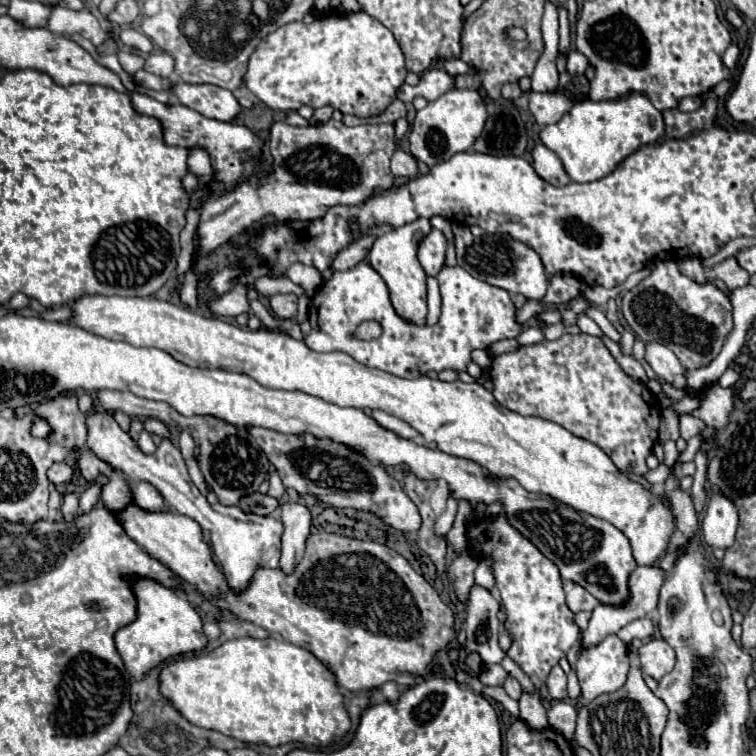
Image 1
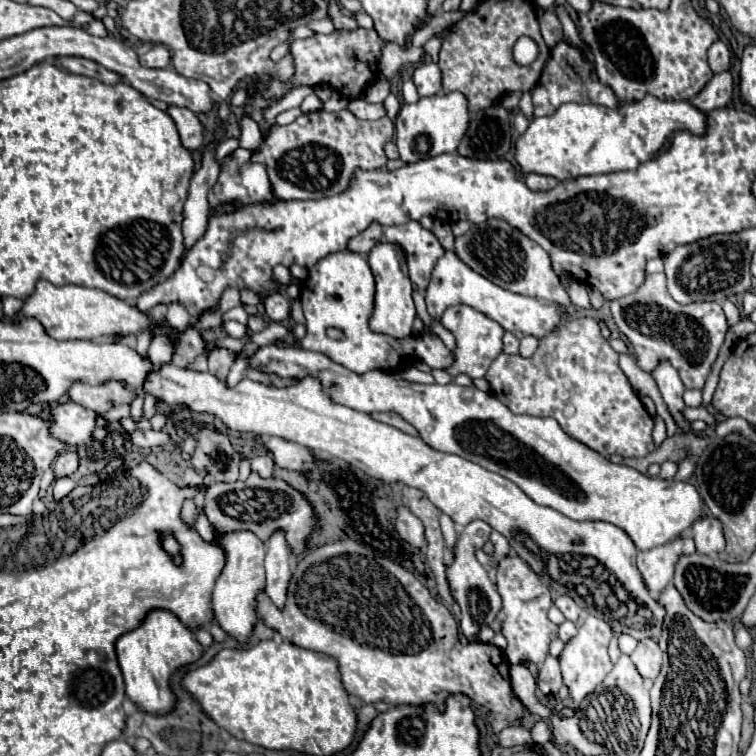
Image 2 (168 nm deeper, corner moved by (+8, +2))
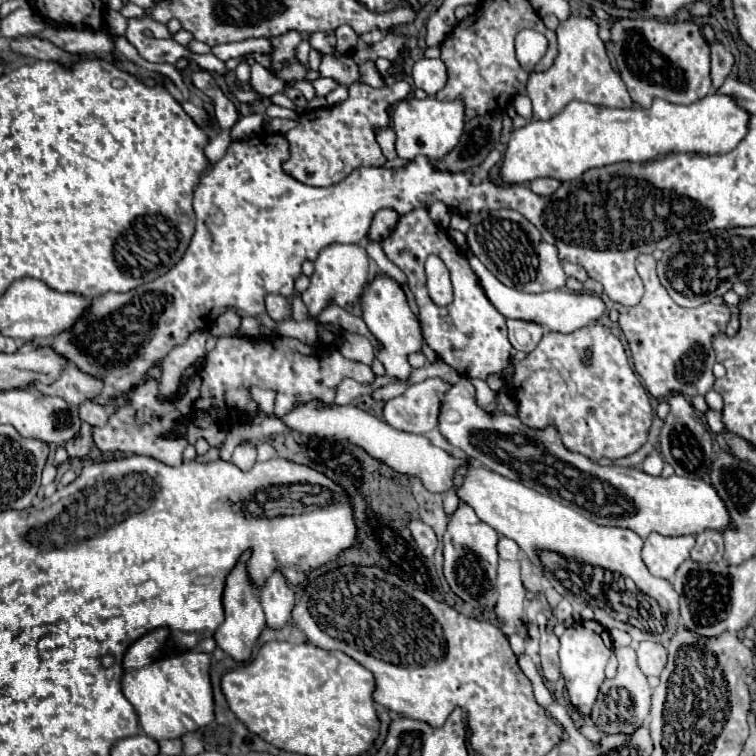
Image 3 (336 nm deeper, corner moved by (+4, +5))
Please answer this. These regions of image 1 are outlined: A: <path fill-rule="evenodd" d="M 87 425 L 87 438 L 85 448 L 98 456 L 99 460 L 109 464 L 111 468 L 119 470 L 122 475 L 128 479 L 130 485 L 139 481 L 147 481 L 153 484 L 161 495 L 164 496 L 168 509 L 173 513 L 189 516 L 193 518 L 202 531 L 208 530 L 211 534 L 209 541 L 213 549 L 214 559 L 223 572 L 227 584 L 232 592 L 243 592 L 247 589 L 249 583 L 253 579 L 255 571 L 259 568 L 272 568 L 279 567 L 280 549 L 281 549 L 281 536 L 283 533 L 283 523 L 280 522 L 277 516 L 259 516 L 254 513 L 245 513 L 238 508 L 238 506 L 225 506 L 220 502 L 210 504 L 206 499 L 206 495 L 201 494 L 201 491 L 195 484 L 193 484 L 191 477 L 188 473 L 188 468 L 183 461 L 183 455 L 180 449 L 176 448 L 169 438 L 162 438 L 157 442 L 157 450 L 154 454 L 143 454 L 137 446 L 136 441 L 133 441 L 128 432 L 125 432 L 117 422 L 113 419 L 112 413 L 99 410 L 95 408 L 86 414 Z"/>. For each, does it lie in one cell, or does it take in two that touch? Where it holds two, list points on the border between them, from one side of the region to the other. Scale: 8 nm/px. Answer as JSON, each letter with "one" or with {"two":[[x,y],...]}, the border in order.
{"A":"one"}

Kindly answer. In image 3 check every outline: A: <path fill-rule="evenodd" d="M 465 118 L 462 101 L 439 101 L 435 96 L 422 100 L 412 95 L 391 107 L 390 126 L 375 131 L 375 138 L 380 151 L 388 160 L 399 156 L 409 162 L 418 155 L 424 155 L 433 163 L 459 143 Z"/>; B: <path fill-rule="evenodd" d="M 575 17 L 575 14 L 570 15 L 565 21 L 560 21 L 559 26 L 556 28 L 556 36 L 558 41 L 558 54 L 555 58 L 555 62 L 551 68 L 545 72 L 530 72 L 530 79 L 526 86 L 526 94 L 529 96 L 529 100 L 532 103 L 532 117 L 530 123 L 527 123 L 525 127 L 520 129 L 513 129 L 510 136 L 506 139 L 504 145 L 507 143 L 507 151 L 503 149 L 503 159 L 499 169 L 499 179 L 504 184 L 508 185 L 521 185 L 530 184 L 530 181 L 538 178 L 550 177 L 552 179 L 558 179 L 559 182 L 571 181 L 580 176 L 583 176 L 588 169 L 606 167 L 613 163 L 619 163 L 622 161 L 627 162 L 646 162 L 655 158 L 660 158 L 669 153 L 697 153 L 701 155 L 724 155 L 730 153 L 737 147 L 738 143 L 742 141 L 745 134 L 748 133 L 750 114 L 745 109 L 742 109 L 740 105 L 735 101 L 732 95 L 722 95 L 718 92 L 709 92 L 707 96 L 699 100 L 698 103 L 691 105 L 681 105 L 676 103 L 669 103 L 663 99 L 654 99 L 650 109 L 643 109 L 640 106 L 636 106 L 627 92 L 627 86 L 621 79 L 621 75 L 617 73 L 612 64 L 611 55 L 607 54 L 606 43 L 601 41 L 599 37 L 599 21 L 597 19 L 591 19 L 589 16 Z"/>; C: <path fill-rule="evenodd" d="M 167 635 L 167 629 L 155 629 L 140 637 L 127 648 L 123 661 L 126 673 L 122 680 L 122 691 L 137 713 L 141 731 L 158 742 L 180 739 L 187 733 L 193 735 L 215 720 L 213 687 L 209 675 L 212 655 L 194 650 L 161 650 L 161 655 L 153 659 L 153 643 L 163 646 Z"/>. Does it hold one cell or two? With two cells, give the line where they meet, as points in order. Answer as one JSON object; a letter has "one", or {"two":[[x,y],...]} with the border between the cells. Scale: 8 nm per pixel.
{"A":{"two":[[391,126],[395,135],[394,150],[398,155]]},"B":{"two":[[635,105],[628,108],[617,108],[574,99],[561,112],[547,120],[530,120]]},"C":"one"}

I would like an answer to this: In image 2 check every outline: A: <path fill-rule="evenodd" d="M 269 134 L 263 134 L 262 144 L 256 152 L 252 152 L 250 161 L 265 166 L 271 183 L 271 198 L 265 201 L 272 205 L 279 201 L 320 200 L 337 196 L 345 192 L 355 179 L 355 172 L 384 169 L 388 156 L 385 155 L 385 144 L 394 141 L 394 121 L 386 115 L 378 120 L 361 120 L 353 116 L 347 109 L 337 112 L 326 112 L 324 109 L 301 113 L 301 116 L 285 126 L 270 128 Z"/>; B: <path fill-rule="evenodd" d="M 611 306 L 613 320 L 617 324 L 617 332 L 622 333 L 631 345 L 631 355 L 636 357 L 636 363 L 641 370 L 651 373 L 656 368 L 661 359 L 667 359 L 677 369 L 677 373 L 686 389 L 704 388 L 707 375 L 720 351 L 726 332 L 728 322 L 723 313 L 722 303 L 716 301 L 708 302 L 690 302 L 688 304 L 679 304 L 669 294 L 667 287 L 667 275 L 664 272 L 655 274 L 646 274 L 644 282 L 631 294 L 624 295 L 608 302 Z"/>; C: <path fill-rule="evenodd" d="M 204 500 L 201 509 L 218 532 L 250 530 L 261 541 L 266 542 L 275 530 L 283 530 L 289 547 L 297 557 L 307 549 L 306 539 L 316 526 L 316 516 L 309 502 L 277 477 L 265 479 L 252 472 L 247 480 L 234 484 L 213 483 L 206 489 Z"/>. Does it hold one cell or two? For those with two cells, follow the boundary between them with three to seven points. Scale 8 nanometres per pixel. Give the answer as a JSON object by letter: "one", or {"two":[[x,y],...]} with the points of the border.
{"A":"one","B":"one","C":"one"}

